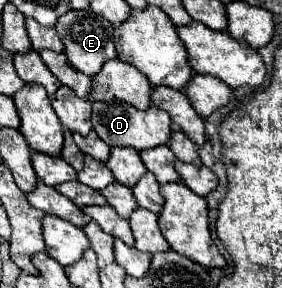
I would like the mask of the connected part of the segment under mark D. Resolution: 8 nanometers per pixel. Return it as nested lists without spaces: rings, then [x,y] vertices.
[[[119,100],[93,102],[93,130],[111,148],[115,146],[129,146],[135,150],[155,148],[169,142],[171,116],[165,110],[159,110],[157,106],[151,106],[149,110],[137,110],[135,106],[119,102]]]

